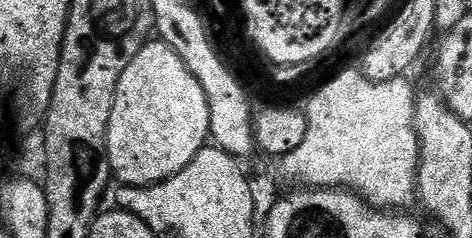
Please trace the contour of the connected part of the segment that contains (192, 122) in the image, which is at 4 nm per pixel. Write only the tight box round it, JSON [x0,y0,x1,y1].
[107,42,210,186]

